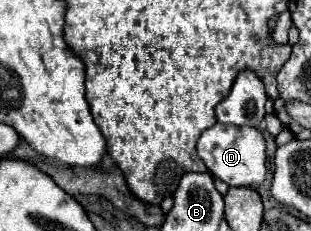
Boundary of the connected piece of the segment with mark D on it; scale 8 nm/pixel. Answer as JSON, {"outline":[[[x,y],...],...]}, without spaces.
{"outline":[[[215,123],[213,127],[205,129],[197,141],[197,153],[203,159],[203,163],[207,165],[207,169],[211,171],[213,177],[225,181],[229,187],[255,187],[259,183],[263,183],[265,179],[265,139],[263,135],[255,129],[255,127],[233,127],[233,125],[223,125],[223,123]]]}

